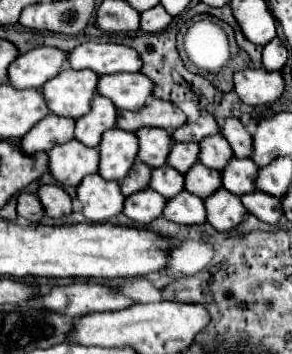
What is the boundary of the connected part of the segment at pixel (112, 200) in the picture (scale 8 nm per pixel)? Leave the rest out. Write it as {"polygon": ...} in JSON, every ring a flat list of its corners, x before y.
{"polygon":[[90,174,78,186,78,200,82,202,82,214,88,222,108,222,110,218,122,214,126,198,122,196,118,182]]}

